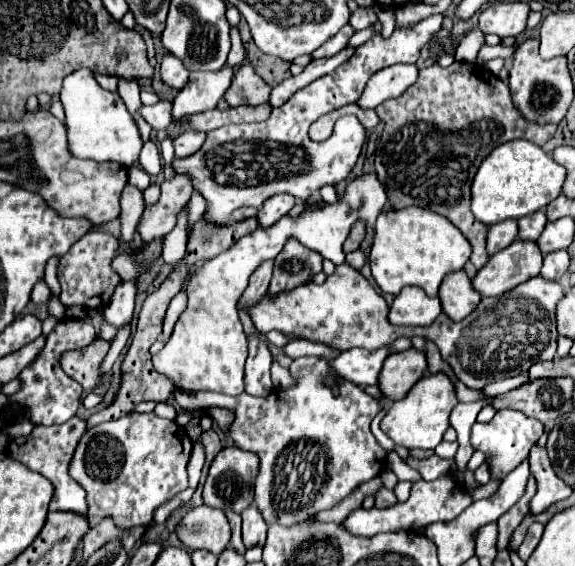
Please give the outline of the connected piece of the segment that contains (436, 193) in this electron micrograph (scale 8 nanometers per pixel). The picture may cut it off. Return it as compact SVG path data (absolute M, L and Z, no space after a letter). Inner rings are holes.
M454 62L450 68L442 68L438 64L422 68L418 80L402 96L392 98L380 108L376 108L376 114L380 116L380 120L386 122L386 126L384 134L376 144L374 168L378 180L386 188L392 208L400 210L408 206L420 206L448 218L470 240L470 262L480 270L490 260L490 256L486 254L488 226L480 224L470 212L470 186L478 166L494 148L514 138L528 138L538 146L546 144L554 136L556 124L538 124L526 120L520 114L520 110L516 110L516 106L512 104L508 84L496 78L488 68L468 62Z

